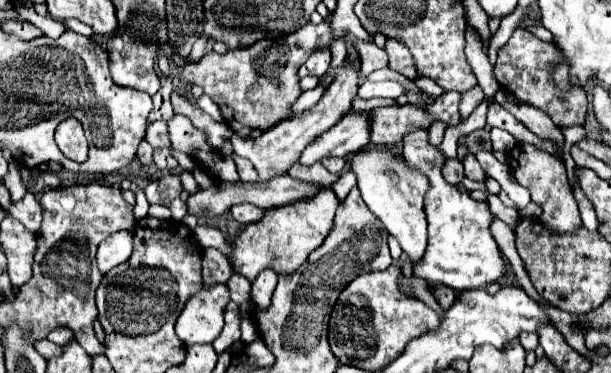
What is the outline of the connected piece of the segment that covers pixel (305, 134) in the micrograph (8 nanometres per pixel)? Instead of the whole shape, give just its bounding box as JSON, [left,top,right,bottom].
[230,65,358,181]

